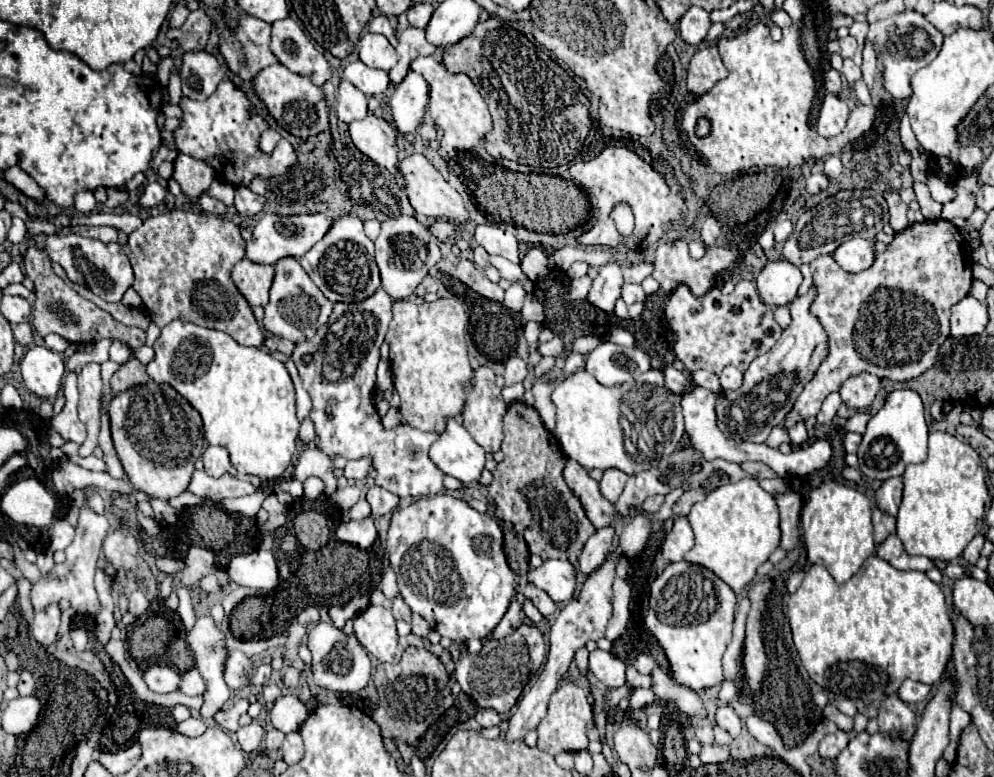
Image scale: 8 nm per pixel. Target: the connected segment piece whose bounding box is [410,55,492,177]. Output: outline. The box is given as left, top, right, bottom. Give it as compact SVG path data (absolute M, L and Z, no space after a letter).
M432 55L414 59L410 67L416 73L420 73L430 85L430 115L436 121L436 125L444 131L440 155L448 161L448 167L460 177L462 169L460 169L460 165L456 165L454 157L458 153L464 153L464 149L474 147L484 137L484 133L492 127L488 107L486 107L482 95L478 93L478 89L474 87L472 79L468 79L468 75L452 75L452 73L444 71L442 63L436 63L436 59Z

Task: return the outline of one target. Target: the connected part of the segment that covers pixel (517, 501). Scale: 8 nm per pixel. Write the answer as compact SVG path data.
M522 401L508 405L502 453L504 461L496 465L492 471L494 479L488 485L488 495L496 503L494 517L512 523L516 533L524 537L530 553L542 559L566 559L574 565L588 537L596 533L596 527L590 523L580 499L564 479L566 457L556 437L544 427L536 407Z

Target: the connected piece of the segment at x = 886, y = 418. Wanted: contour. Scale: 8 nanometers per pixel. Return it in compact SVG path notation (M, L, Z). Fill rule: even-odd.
M902 389L902 391L892 391L886 399L886 405L870 419L868 427L866 427L866 433L862 437L862 443L858 447L858 461L860 461L860 471L868 477L868 479L890 479L890 477L896 477L896 475L902 475L906 465L908 463L924 463L928 455L928 425L926 425L926 419L924 419L924 407L922 407L922 401L918 397L916 391L908 391L908 389ZM882 437L888 437L894 445L896 445L896 451L898 451L898 461L894 465L890 465L888 469L872 469L864 463L864 457L862 457L862 451L868 451L870 445L876 441L876 439L882 439Z

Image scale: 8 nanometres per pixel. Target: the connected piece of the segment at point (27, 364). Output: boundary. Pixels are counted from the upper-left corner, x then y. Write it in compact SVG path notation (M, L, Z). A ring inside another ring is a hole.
M42 345L28 349L20 361L24 385L46 399L54 399L62 389L64 379L64 357Z

